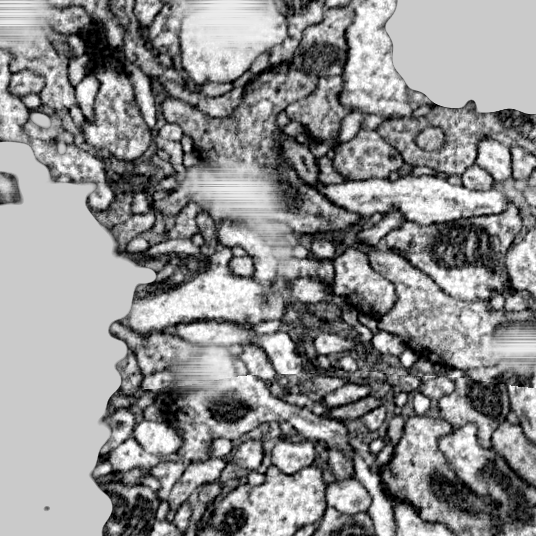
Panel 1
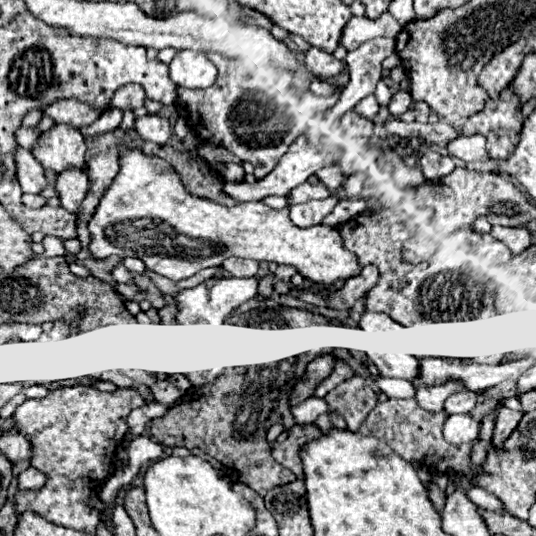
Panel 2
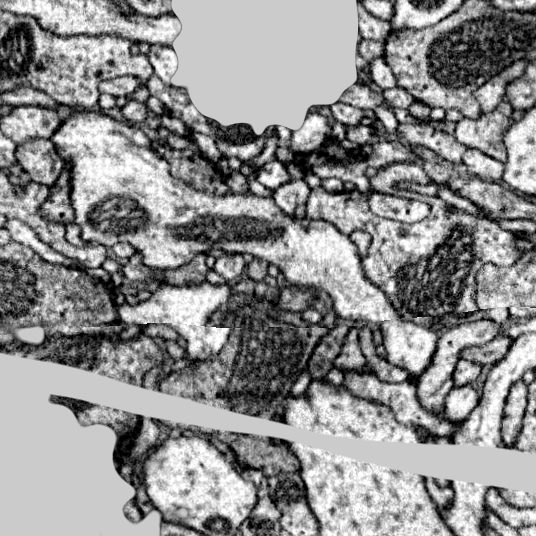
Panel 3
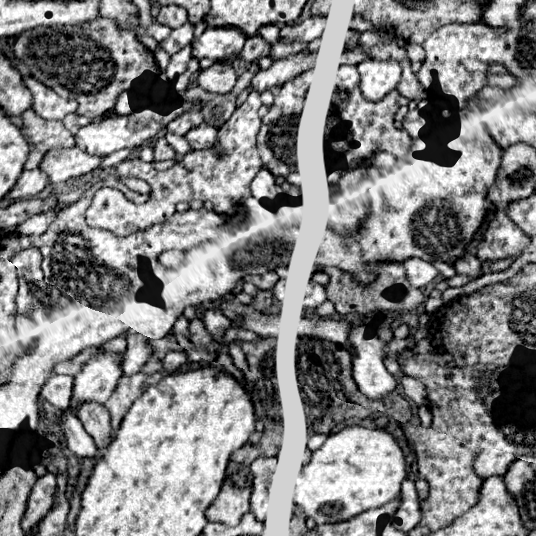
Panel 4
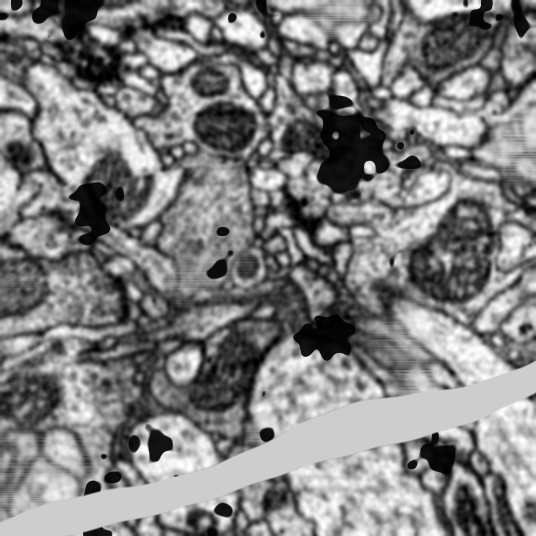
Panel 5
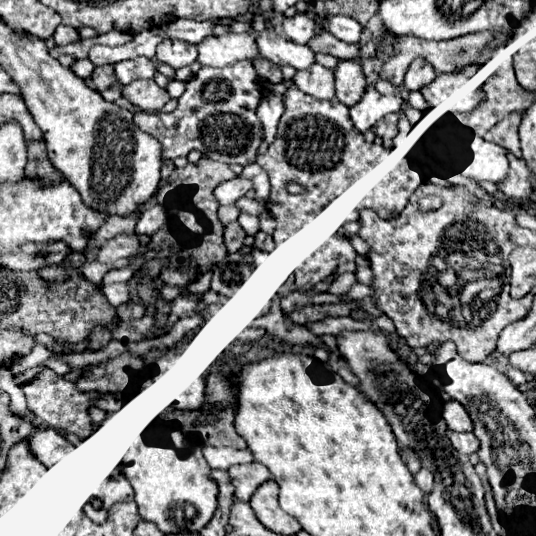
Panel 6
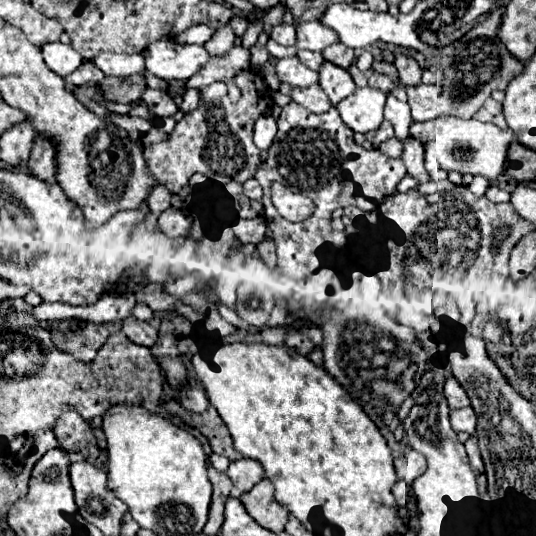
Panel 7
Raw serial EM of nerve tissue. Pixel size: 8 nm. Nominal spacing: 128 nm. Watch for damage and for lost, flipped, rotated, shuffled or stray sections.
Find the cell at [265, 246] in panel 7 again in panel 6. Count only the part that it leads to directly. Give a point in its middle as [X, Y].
[262, 242]

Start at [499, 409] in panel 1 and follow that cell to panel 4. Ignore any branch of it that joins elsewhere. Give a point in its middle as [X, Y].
[43, 136]

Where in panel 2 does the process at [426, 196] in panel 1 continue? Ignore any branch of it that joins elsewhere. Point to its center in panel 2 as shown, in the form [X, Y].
[477, 377]

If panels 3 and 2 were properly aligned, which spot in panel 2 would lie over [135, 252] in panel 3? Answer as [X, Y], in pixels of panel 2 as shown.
[152, 261]

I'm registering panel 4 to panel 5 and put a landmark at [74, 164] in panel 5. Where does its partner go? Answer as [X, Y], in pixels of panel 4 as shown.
[471, 182]

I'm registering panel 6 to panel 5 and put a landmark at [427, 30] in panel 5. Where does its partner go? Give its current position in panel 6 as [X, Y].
[440, 39]

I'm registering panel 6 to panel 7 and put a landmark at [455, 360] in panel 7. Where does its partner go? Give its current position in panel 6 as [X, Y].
[465, 389]

